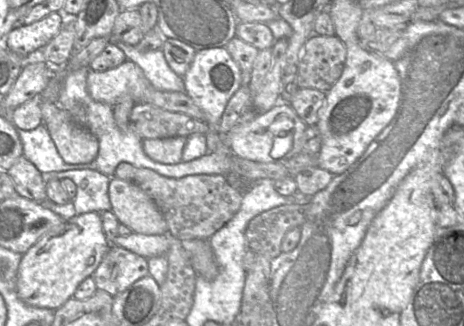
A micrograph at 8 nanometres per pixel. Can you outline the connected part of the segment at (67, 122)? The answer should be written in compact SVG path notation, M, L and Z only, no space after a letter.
M40 101L42 124L47 128L55 146L68 164L86 164L98 155L99 143L86 127L75 124L58 103Z

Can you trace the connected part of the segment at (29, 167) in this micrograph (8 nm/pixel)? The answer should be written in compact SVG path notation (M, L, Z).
M24 155L20 156L7 172L19 195L38 203L47 200L42 173Z

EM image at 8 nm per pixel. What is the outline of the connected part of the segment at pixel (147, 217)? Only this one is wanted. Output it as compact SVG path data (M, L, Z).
M113 176L109 180L108 196L111 203L111 211L119 223L126 225L132 232L146 235L167 233L166 222L156 204L151 197L137 185Z

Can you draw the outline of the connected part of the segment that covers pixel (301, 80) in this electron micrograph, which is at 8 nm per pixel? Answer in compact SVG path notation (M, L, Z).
M312 36L305 42L297 72L298 89L327 93L340 78L347 50L336 36Z

